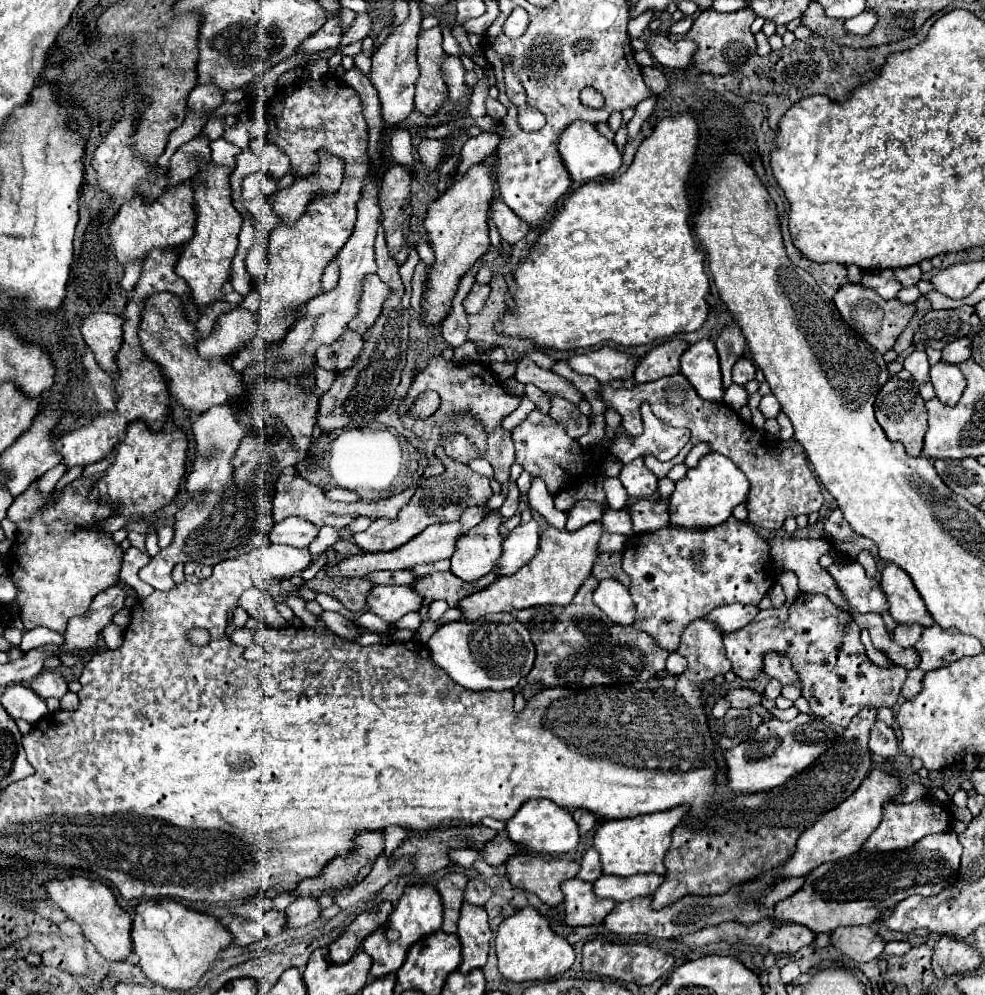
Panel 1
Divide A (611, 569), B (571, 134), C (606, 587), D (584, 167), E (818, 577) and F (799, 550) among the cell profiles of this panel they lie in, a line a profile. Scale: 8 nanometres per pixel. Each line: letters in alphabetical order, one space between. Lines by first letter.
A
B D
C
E F

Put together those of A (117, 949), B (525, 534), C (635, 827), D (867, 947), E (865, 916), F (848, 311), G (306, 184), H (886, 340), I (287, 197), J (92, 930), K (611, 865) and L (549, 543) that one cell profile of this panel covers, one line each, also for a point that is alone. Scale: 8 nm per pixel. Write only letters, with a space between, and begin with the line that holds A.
A J
B
C K
D
E
F H
G I
L

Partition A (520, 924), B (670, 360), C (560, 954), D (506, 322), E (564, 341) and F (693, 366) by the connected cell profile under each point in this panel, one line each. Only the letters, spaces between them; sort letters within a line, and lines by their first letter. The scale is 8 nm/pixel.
A C
B
D E
F

